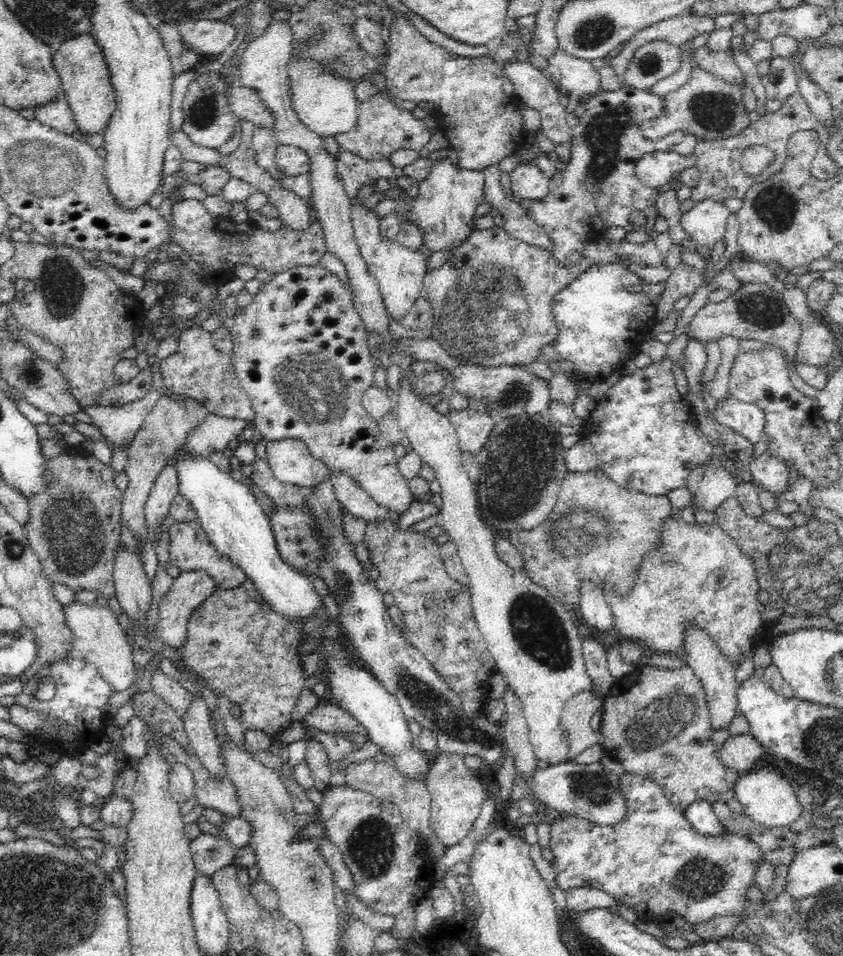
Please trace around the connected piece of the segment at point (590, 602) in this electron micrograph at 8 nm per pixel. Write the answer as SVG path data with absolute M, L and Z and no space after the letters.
M592 581L582 582L580 614L588 628L596 628L600 632L610 632L614 628L614 615L608 602L605 600L603 590Z

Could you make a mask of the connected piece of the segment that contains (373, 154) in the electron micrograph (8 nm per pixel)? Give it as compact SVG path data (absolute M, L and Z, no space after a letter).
M380 94L372 96L360 104L357 124L349 132L335 137L340 152L352 152L366 160L387 160L395 150L415 150L420 152L437 130L430 130L420 118L414 118L412 112L396 106L394 102Z

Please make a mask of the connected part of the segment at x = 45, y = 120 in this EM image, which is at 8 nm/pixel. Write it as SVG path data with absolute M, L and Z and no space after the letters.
M64 95L43 105L34 110L35 120L66 135L73 133L78 135L80 133L76 127L76 121L74 121L74 114Z

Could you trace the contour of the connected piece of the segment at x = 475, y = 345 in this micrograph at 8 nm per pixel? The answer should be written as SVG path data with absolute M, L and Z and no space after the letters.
M494 225L489 229L475 229L467 240L464 241L454 252L451 257L444 262L440 267L432 269L426 272L423 278L423 287L421 290L421 296L431 302L433 309L434 324L430 329L430 336L436 339L444 351L452 357L454 361L460 361L462 364L482 365L482 367L493 366L512 366L528 364L538 360L540 349L546 344L551 342L558 336L558 325L552 312L552 303L557 292L560 292L563 288L566 288L567 284L570 284L573 280L576 280L583 272L586 272L590 268L590 260L586 256L582 255L574 266L566 267L558 263L552 256L551 252L540 247L531 247L529 244L523 243L522 240L514 238L510 235L504 226Z

